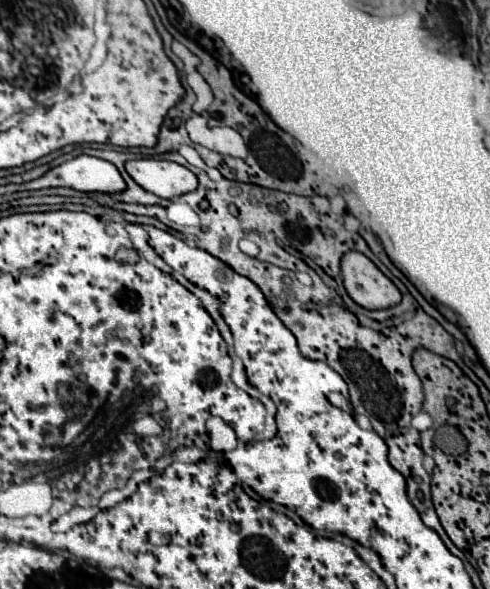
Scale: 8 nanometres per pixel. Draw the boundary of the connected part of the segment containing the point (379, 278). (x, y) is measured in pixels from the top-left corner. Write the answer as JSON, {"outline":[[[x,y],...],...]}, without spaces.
{"outline":[[[348,251],[340,259],[340,271],[346,293],[364,309],[388,309],[402,299],[396,285],[366,255],[358,251]]]}

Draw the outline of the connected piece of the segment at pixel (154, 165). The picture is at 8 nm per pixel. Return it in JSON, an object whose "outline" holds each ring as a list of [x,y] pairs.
{"outline":[[[134,159],[126,161],[124,169],[142,189],[162,199],[172,199],[198,187],[198,179],[190,169],[166,159]]]}

